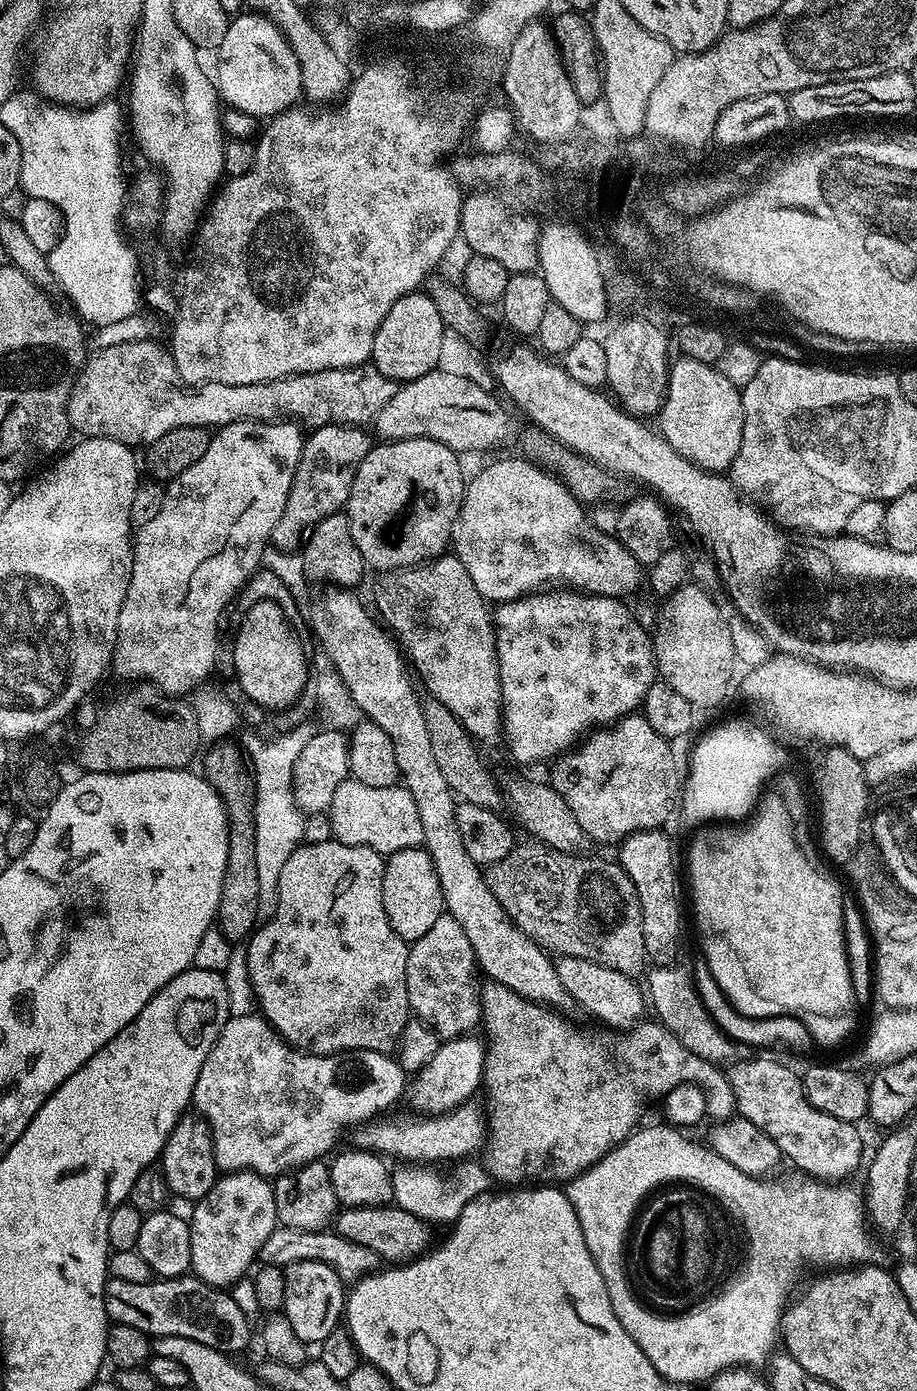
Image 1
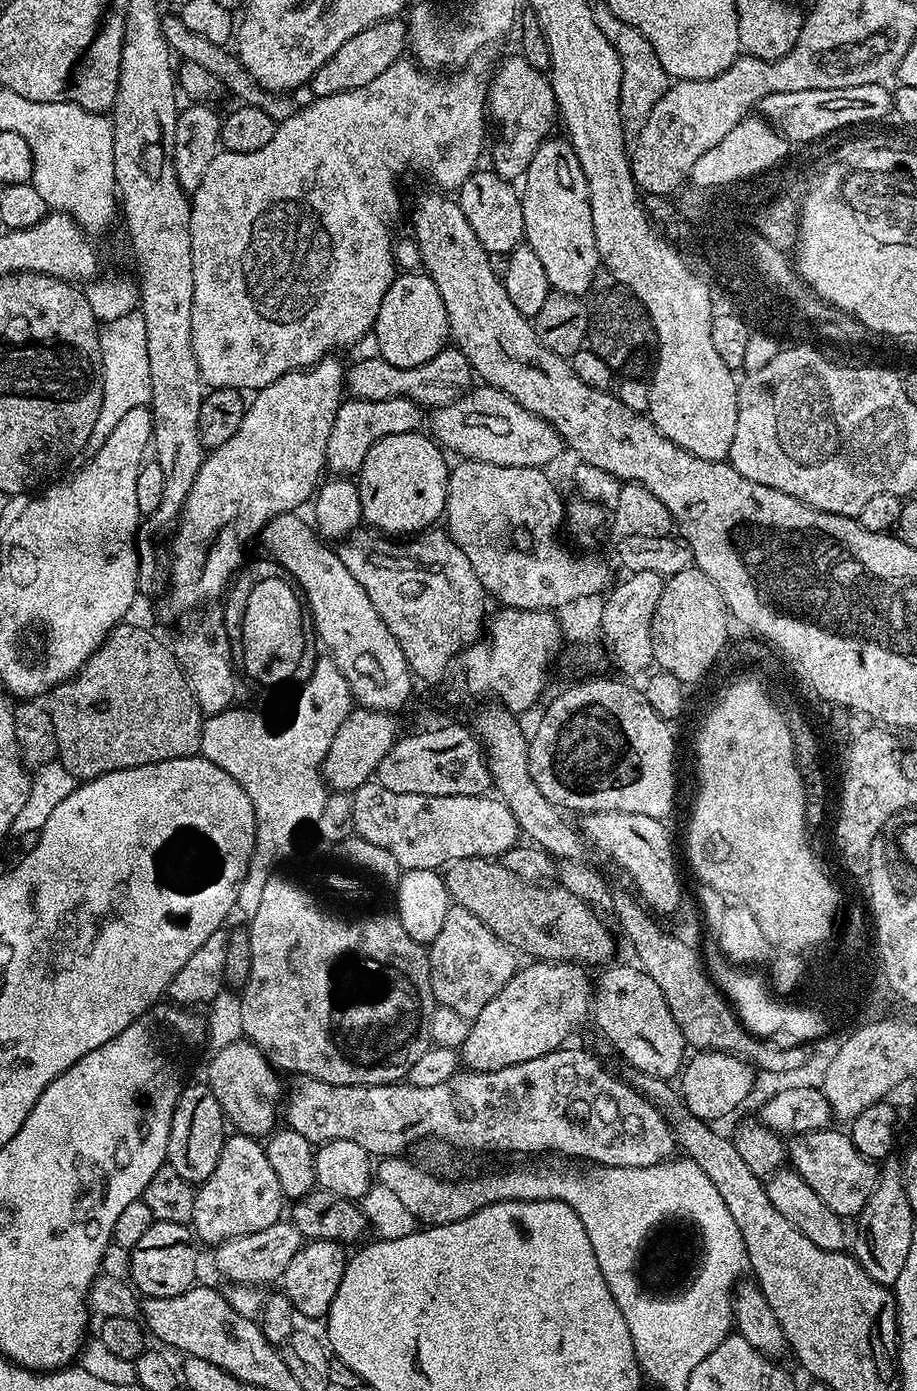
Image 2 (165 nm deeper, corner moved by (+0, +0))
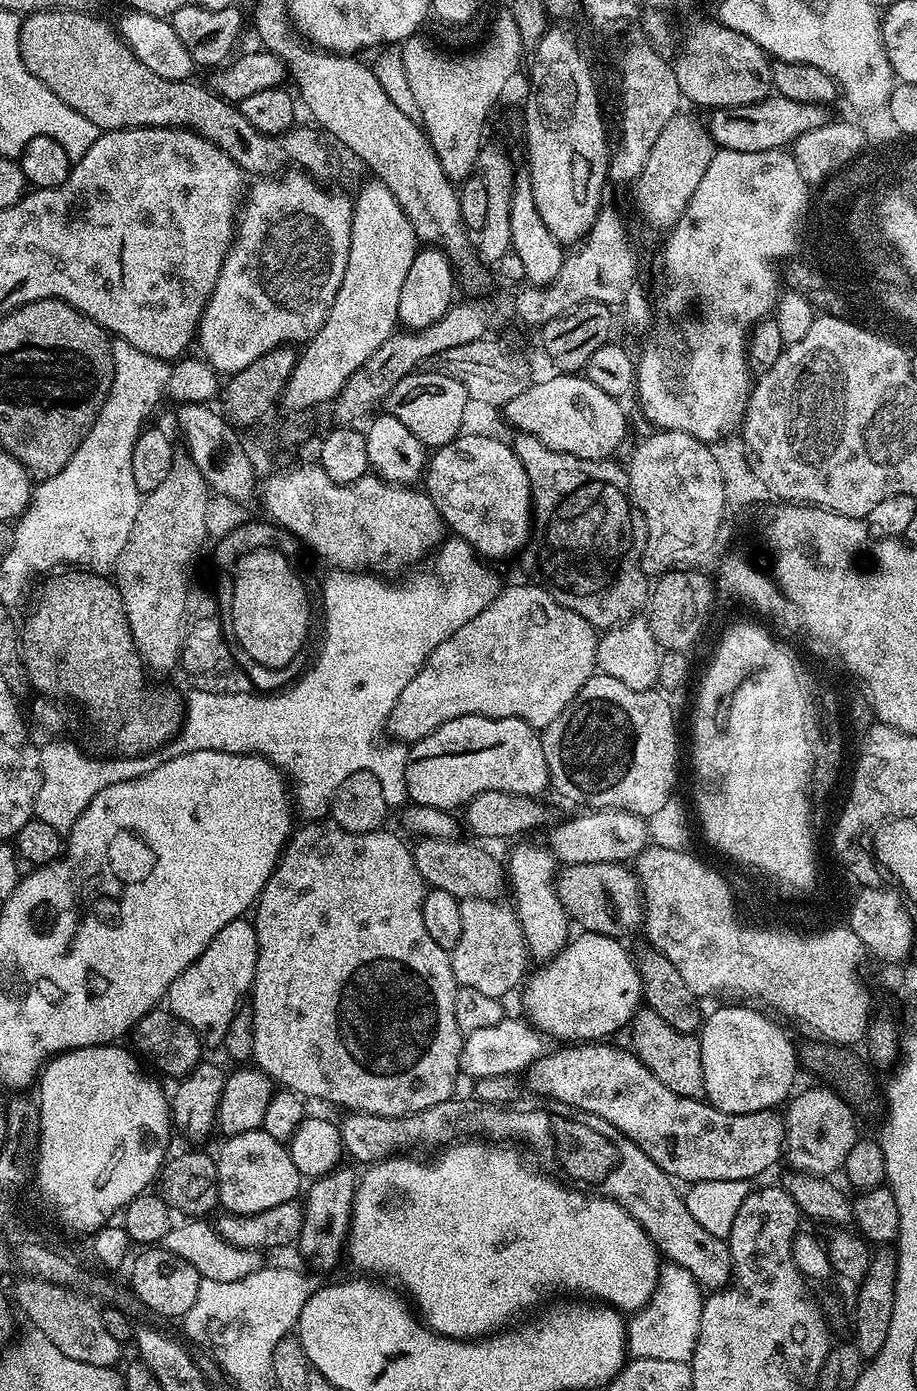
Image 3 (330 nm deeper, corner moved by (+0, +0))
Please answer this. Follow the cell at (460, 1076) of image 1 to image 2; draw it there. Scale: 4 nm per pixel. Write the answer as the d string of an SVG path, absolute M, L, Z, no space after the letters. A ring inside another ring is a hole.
M528 962L521 967L486 1002L482 1014L478 1014L471 1021L466 1042L458 1050L459 1059L465 1069L473 1072L489 1072L490 1070L502 1070L506 1066L514 1066L518 1062L530 1062L530 1058L542 1058L548 1052L554 1052L558 1048L565 1047L568 1040L584 1023L589 1023L590 1013L594 1008L594 980L588 977L589 969L575 962Z

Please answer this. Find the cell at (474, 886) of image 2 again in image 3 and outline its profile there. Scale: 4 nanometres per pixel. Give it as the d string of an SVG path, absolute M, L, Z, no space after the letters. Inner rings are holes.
M429 836L417 839L411 845L414 866L418 866L418 874L422 874L425 885L429 889L446 890L446 894L454 894L457 900L496 900L499 892L506 888L506 872L500 864L479 843L471 839L439 840Z

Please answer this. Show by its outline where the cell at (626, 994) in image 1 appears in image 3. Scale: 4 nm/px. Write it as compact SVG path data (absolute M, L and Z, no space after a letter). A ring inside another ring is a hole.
M647 1006L641 1007L632 1017L631 1032L631 1051L664 1086L669 1087L676 1094L681 1094L682 1097L699 1099L703 1095L700 1042L695 1035L680 1033Z

